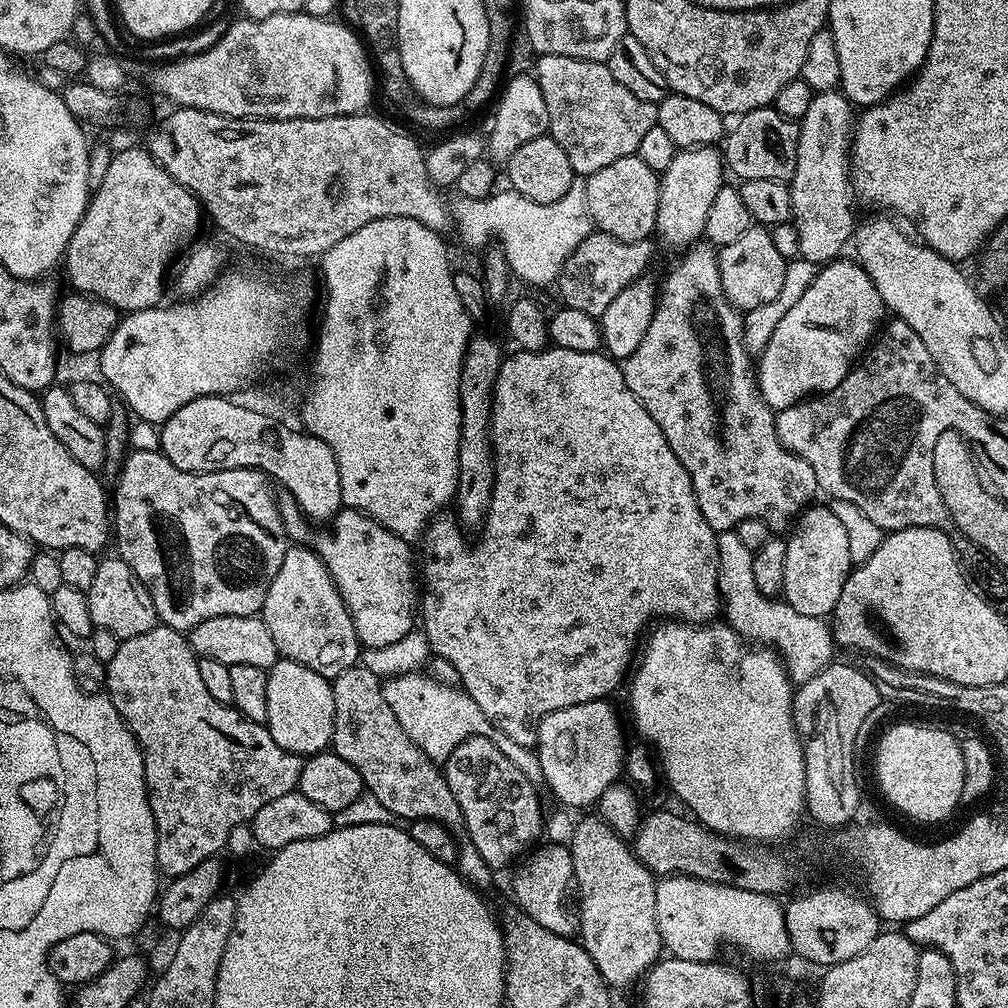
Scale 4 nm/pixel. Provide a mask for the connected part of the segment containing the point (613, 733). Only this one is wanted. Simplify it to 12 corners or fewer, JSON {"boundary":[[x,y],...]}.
{"boundary":[[612,702],[554,710],[536,729],[544,784],[593,807],[625,771]]}

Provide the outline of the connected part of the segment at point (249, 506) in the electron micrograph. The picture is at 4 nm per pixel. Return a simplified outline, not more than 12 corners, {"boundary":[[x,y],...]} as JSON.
{"boundary":[[129,451],[114,544],[189,633],[254,616],[290,546],[257,468]]}

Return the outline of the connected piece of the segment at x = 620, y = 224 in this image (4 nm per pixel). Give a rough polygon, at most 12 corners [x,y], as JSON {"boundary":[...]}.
{"boundary":[[636,155],[583,181],[593,225],[655,233],[660,176]]}

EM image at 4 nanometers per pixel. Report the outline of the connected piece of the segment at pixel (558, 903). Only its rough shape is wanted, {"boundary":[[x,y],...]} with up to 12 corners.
{"boundary":[[541,843],[515,865],[515,907],[572,936],[571,847]]}

